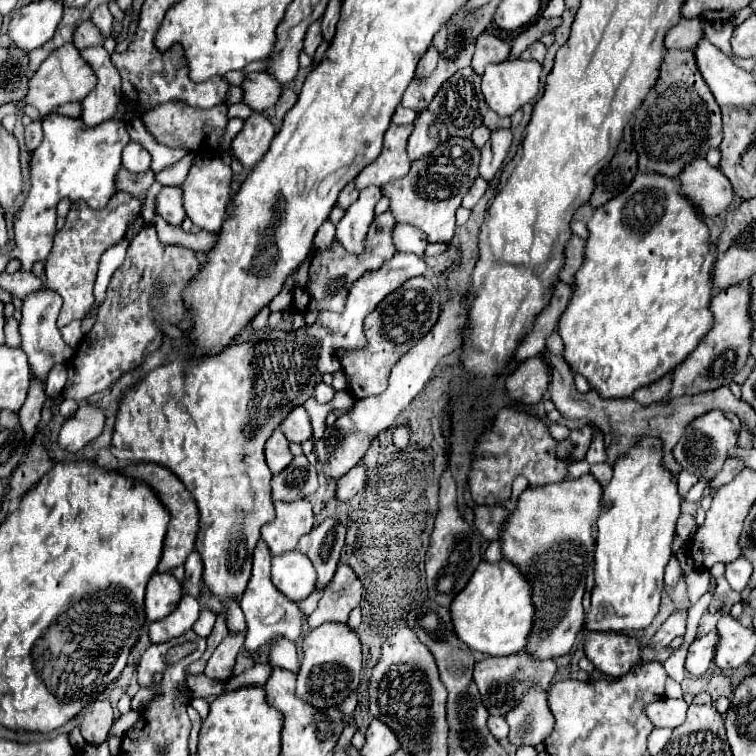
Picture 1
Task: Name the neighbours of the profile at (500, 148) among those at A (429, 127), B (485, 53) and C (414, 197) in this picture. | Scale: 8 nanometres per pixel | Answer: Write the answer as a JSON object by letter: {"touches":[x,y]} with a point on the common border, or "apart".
{"A":"apart","B":"apart","C":{"touches":[479,162]}}

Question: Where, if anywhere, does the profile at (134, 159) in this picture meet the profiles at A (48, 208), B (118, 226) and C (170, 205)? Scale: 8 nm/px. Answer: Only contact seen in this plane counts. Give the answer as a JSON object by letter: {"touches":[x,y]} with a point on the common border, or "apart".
{"A":{"touches":[122,152]},"B":"apart","C":"apart"}

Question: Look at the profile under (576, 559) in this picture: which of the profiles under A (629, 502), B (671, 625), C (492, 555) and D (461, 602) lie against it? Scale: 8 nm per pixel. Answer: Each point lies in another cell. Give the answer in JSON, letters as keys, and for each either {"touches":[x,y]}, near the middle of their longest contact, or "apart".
{"A":{"touches":[601,504]},"B":"apart","C":{"touches":[500,548]},"D":{"touches":[530,597]}}

